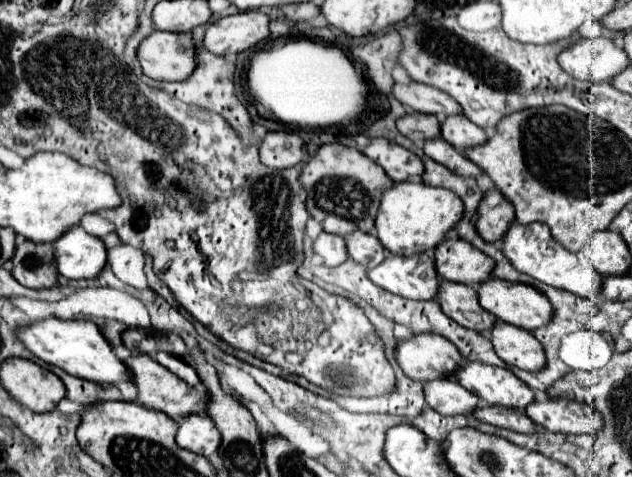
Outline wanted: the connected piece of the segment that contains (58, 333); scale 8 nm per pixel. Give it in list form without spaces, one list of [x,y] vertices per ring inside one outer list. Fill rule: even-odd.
[[[49,318],[41,322],[33,322],[31,326],[25,326],[19,330],[21,342],[43,362],[59,366],[71,376],[95,382],[95,384],[117,384],[117,382],[129,382],[131,374],[129,368],[119,360],[109,344],[109,340],[103,336],[103,332],[97,328],[91,320],[59,320]]]

